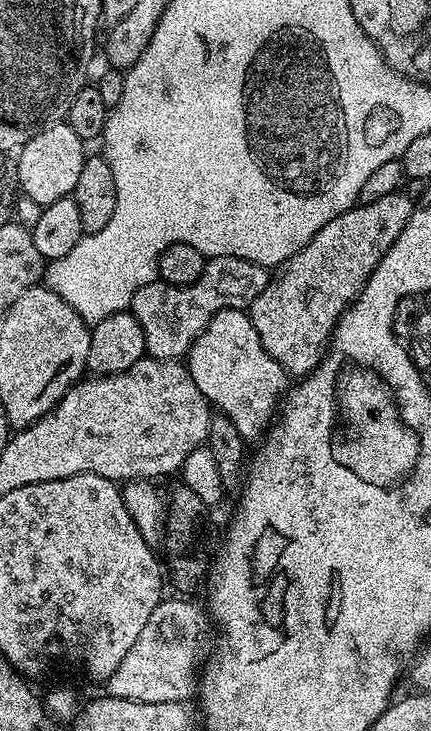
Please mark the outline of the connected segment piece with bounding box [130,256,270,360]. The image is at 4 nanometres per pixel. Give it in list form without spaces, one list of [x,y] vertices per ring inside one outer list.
[[[213,256],[205,263],[202,274],[192,284],[174,286],[165,284],[163,280],[157,278],[154,283],[142,286],[142,290],[138,290],[132,295],[130,311],[134,318],[138,318],[138,326],[142,326],[145,353],[153,360],[180,360],[187,357],[188,351],[192,349],[192,343],[199,338],[202,330],[218,310],[247,309],[254,302],[254,298],[258,298],[258,294],[262,294],[262,290],[266,290],[269,279],[269,269],[250,262],[246,258]]]

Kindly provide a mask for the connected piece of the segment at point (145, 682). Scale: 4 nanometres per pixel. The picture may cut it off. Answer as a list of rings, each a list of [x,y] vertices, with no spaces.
[[[192,598],[168,599],[161,599],[160,604],[154,606],[150,622],[138,633],[126,658],[118,662],[118,670],[108,676],[107,695],[134,702],[174,704],[187,701],[187,696],[197,691],[198,673],[214,648],[214,628],[207,611],[188,600]]]

